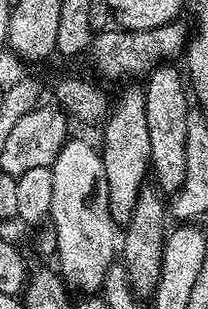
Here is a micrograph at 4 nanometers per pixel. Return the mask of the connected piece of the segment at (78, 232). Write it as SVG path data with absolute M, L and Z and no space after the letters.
M74 138L63 143L50 167L53 204L49 216L57 228L57 270L68 287L83 290L79 292L99 292L105 272L117 258L117 223L109 212L109 184L105 180L102 153Z

